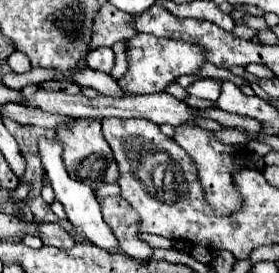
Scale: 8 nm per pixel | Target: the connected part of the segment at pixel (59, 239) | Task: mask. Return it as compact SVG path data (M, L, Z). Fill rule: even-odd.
M42 223L38 227L38 233L44 245L58 247L58 249L70 249L74 245L74 239L58 223Z

